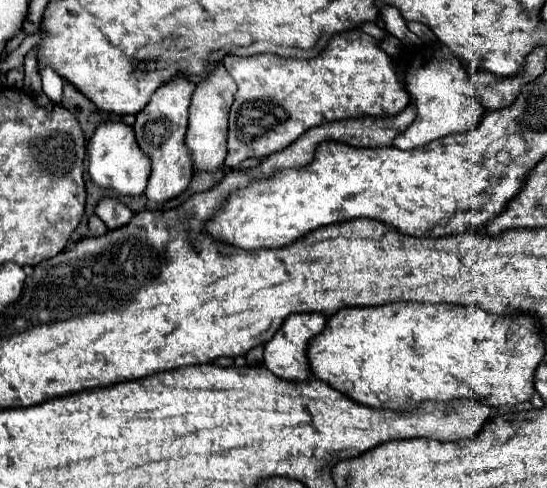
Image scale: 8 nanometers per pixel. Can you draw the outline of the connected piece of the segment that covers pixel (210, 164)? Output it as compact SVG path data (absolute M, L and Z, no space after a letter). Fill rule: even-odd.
M217 67L217 71L213 71L213 79L205 79L205 83L201 83L201 87L197 87L193 93L185 145L189 149L195 171L215 173L227 157L227 117L233 101L233 91L235 87L227 71L223 67Z

